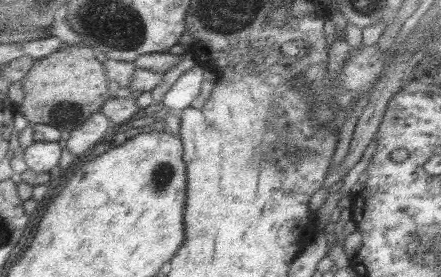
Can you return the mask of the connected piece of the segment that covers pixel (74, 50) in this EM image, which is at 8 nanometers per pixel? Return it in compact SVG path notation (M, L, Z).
M65 43L59 50L36 59L31 70L20 80L24 102L20 110L30 124L46 124L71 132L112 98L104 65L87 45Z

